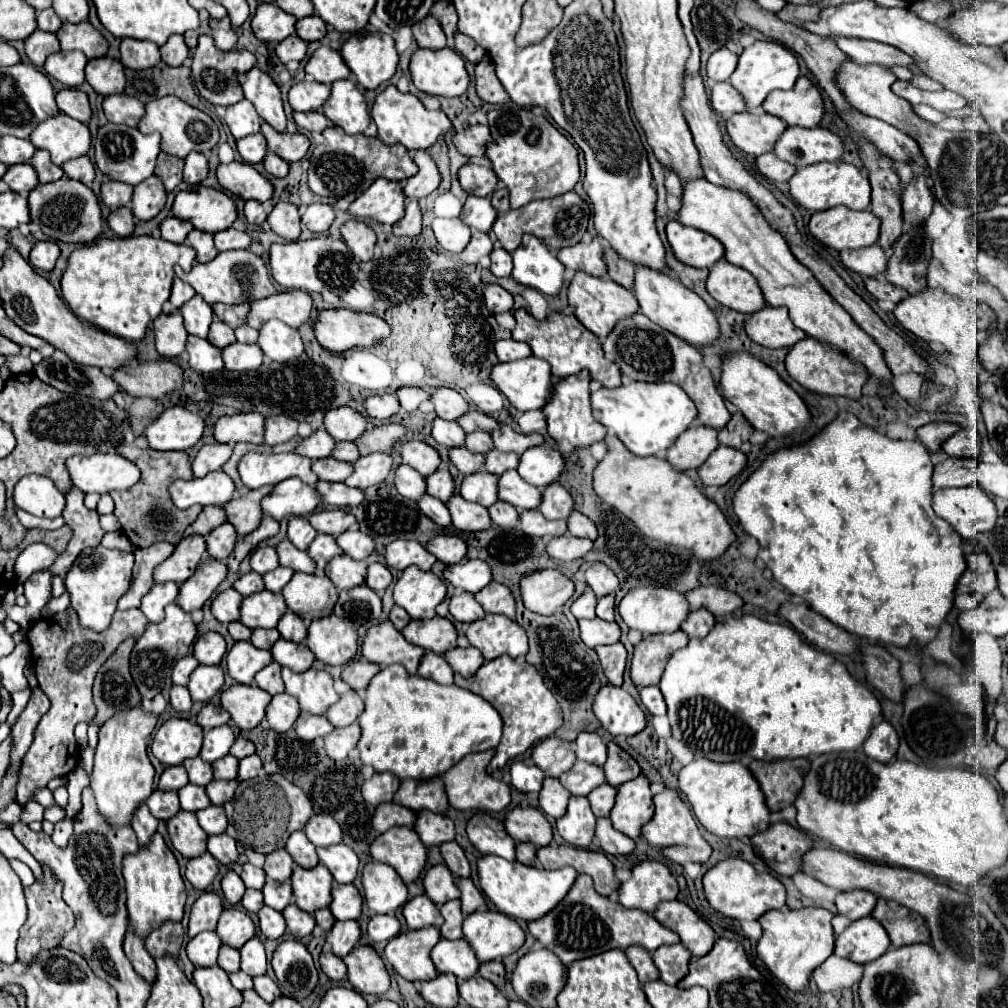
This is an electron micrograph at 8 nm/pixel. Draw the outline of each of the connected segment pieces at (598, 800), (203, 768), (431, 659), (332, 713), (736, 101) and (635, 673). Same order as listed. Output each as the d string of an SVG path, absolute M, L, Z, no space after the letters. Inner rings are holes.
M601 784L599 788L595 788L587 798L591 802L591 810L593 814L599 816L609 816L613 804L615 804L615 796L617 796L617 788L609 786L609 784Z
M199 756L189 758L187 762L183 762L185 770L189 772L189 782L197 784L197 786L207 786L213 780L213 770L211 764L207 764L205 760L201 760Z
M425 652L419 664L419 676L431 678L439 684L453 684L453 670L447 660L435 652Z
M347 690L345 694L341 694L339 702L335 702L327 712L325 718L335 726L335 728L343 728L349 726L357 720L357 716L363 712L363 698L355 692L355 690Z
M719 82L711 88L711 106L723 118L729 118L745 110L743 96L739 96L737 90L729 82Z
M681 630L671 634L643 636L643 640L635 646L631 660L631 680L635 682L635 686L645 688L651 684L659 684L667 660L675 650L687 646L687 642L689 638Z

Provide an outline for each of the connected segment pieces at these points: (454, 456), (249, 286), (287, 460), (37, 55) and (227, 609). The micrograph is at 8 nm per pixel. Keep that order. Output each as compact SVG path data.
M451 448L449 450L449 458L457 466L457 470L461 474L465 474L465 476L479 472L483 468L483 464L485 464L485 456L483 454L473 454L467 448Z
M229 250L219 252L219 256L207 264L195 264L191 272L185 272L181 266L175 266L177 278L191 284L197 294L201 294L209 304L223 302L223 304L241 304L251 302L259 298L267 298L275 294L275 284L271 280L271 274L267 270L267 264L261 256L249 252L249 250Z
M249 452L239 462L239 474L245 486L261 488L265 484L279 484L285 478L297 476L305 484L315 486L317 476L311 470L313 460L299 456L297 452L289 454L263 454Z
M35 30L27 40L25 40L25 54L27 58L37 66L41 68L47 60L49 54L55 54L59 52L59 40L55 34L51 32L41 32L41 30Z
M229 588L229 590L221 592L221 594L217 594L217 598L215 598L213 604L211 604L211 612L213 612L213 616L215 616L221 624L227 626L229 622L239 620L241 602L243 602L243 596L241 596L237 590Z

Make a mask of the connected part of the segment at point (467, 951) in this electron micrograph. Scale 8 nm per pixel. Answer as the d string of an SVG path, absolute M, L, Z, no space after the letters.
M461 938L461 940L441 940L433 952L431 958L435 962L435 968L439 972L449 972L455 974L459 980L467 980L477 974L479 970L479 960L471 946Z

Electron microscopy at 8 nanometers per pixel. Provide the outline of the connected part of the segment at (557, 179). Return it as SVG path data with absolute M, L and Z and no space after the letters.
M507 102L503 106L495 106L487 112L489 128L493 141L486 146L485 156L493 162L493 170L497 178L507 186L509 196L511 196L511 208L521 208L529 204L531 200L541 200L541 198L555 198L561 196L579 182L579 162L577 162L577 148L545 118L545 116L535 116L531 110L519 108L513 102Z

